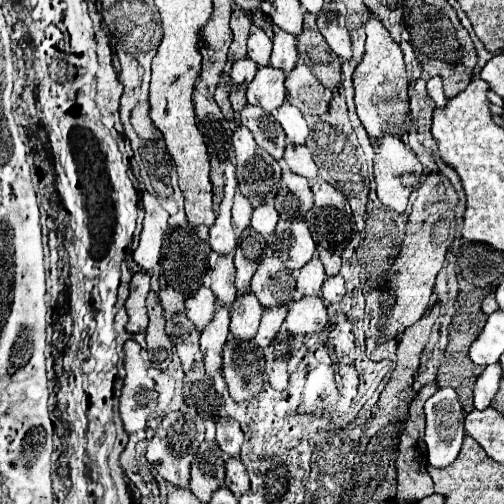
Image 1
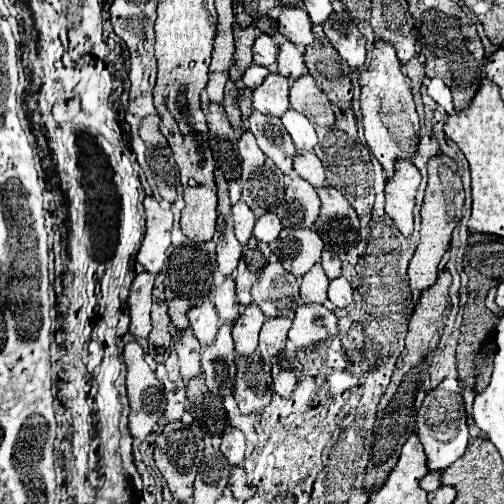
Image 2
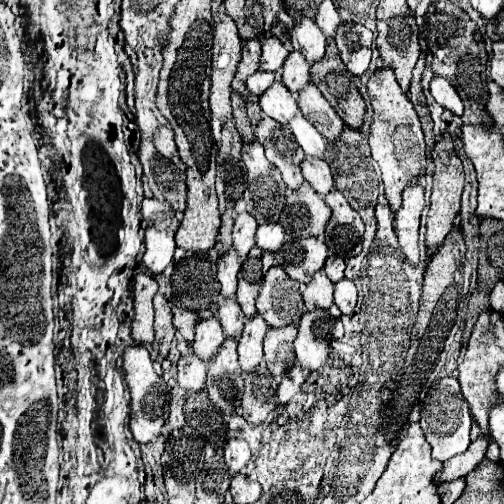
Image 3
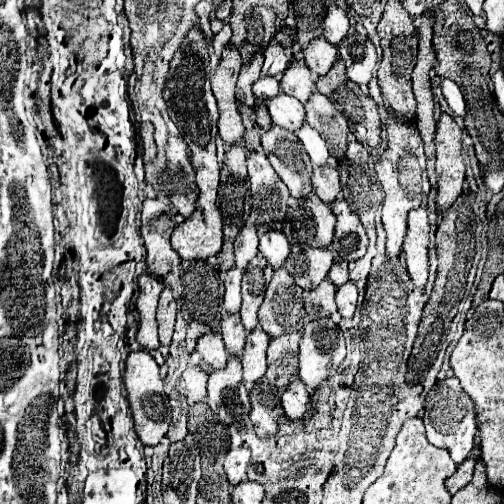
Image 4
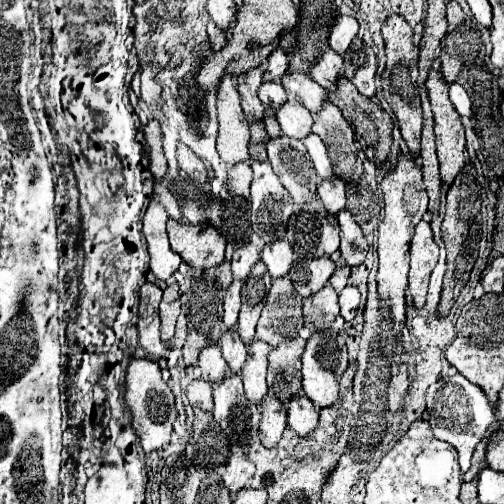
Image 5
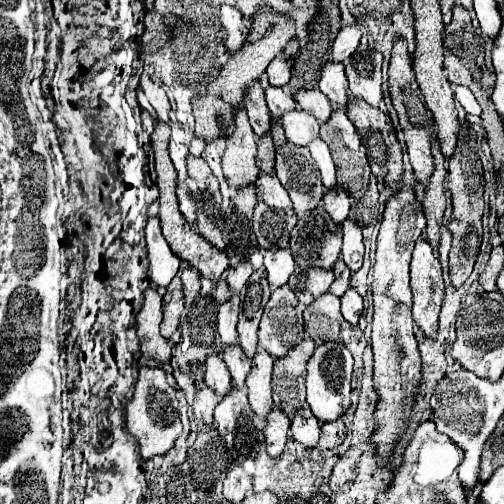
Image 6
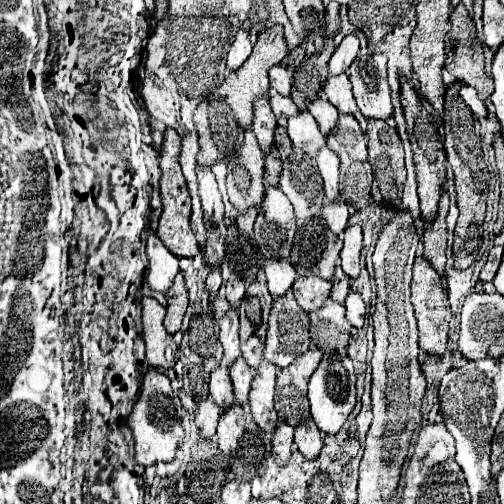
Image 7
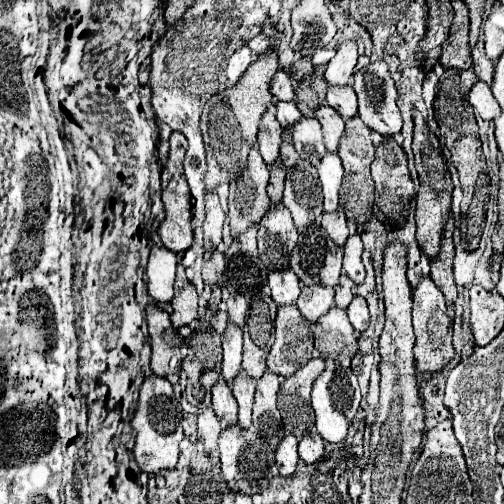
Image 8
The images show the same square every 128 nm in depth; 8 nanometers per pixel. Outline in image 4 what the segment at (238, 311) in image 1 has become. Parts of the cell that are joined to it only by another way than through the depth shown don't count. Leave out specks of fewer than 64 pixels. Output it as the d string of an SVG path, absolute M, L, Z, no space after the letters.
M254 328L244 346L242 368L244 368L244 386L256 386L266 374L266 348L268 348L268 334L262 328Z

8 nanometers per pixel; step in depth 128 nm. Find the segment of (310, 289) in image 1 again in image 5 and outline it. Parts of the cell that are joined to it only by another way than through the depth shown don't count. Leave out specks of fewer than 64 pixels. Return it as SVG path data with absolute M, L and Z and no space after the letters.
M326 284L320 292L304 300L304 326L312 332L330 328L338 314L338 294L330 284Z

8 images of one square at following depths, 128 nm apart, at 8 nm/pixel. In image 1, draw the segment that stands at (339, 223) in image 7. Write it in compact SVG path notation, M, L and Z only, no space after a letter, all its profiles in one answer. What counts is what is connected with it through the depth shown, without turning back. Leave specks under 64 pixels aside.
M288 144L286 146L286 162L290 166L292 172L308 178L308 180L314 180L318 176L318 168L312 160L312 154L306 146L296 146L296 144Z

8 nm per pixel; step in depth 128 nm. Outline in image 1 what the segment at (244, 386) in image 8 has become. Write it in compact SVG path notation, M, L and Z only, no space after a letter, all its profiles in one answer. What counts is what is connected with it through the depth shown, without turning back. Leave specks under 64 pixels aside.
M220 256L216 266L212 268L210 276L210 288L214 296L218 298L218 304L232 308L236 300L236 288L234 288L234 278L236 278L236 268L232 262L232 256Z

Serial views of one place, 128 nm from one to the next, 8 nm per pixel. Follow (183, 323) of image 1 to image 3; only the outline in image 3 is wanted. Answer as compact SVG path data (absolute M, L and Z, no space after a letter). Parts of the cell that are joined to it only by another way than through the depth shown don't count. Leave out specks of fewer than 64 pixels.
M186 354L178 362L178 386L186 392L204 390L206 364L196 354Z

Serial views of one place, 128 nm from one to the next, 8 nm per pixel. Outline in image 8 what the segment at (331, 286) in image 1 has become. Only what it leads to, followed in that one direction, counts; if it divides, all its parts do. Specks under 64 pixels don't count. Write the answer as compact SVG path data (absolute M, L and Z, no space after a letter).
M356 296L350 302L350 306L348 306L348 318L350 318L354 330L358 330L358 332L364 332L368 328L368 324L370 324L370 312L368 312L368 304L366 304L366 300L362 296Z

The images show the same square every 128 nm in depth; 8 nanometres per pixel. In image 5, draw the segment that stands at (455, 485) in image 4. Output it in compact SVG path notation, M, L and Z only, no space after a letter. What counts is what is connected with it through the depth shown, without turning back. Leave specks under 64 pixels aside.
M490 436L488 438L484 438L478 446L476 446L476 452L474 452L474 456L472 456L472 466L470 466L470 470L462 476L462 480L474 480L482 470L484 470L484 462L486 462L486 448L488 448L488 442L490 440Z

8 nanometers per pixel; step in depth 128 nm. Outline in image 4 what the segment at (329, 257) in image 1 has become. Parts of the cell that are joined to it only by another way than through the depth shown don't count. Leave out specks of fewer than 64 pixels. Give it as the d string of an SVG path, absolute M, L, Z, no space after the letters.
M334 258L334 264L330 268L330 274L328 278L334 282L336 288L340 288L342 284L346 284L350 278L348 278L348 262L342 260L342 258Z

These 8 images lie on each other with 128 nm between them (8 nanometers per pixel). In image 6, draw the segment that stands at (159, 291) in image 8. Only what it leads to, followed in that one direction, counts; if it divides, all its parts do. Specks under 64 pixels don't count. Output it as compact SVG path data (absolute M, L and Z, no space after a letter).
M148 218L146 248L148 248L148 260L150 260L150 272L152 272L150 280L156 286L166 288L180 268L180 258L174 256L174 252L168 248L168 244L160 232L158 218Z

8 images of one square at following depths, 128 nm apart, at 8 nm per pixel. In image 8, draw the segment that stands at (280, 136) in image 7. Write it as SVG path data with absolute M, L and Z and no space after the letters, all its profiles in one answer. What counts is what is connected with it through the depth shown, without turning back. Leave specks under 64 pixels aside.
M286 128L282 134L282 146L280 146L280 160L286 168L292 168L298 162L298 154L292 146L292 130Z

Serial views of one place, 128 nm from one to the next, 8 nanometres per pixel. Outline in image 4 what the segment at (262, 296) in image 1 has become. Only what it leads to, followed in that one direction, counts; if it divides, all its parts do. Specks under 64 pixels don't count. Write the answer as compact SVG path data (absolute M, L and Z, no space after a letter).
M274 270L274 276L266 288L264 302L258 310L262 330L270 336L282 336L304 328L304 302L302 290L294 284L294 278L284 270Z

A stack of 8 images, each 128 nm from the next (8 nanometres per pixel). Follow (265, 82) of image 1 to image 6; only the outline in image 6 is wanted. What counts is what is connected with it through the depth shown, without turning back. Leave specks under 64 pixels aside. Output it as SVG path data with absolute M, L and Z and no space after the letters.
M304 110L286 112L282 116L282 126L292 146L308 146L314 138L318 138L318 130L320 130L318 120Z

